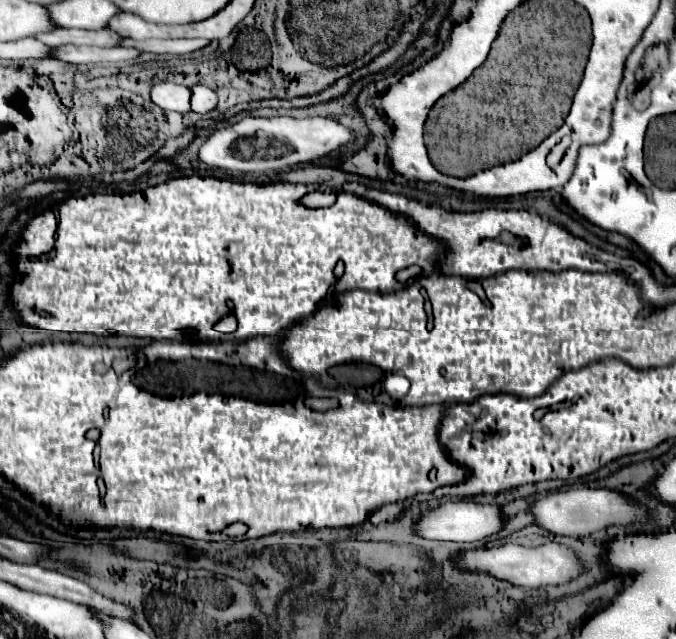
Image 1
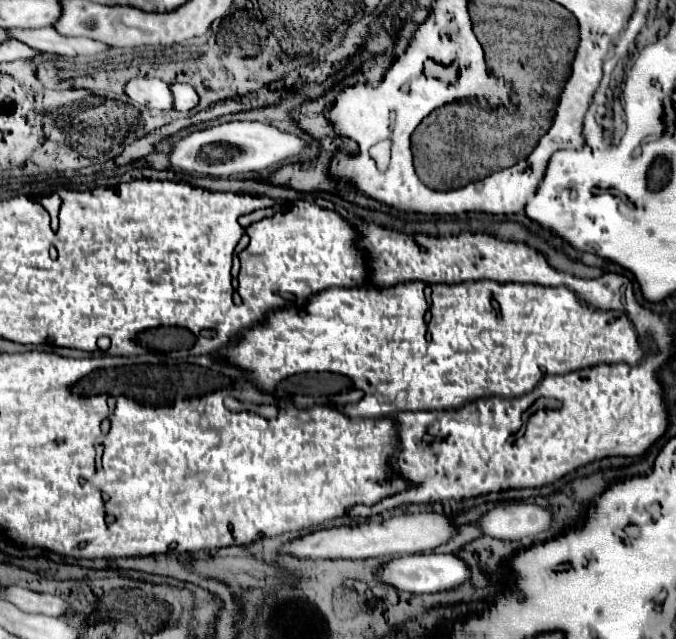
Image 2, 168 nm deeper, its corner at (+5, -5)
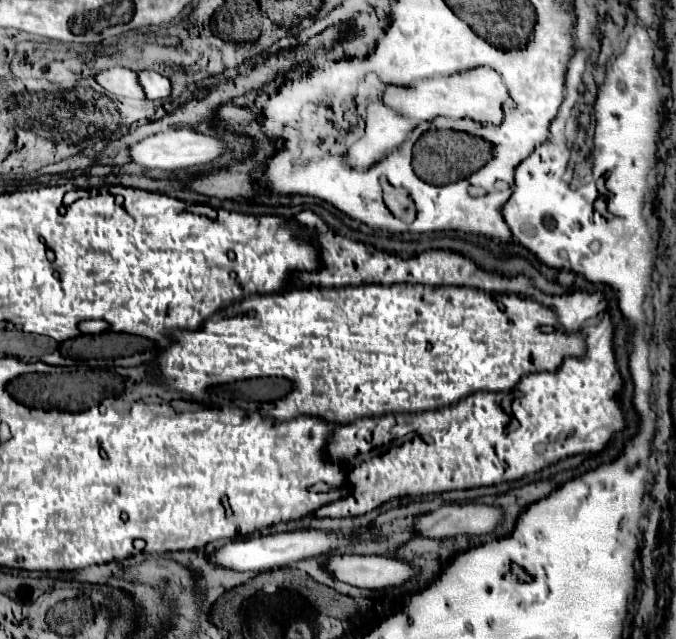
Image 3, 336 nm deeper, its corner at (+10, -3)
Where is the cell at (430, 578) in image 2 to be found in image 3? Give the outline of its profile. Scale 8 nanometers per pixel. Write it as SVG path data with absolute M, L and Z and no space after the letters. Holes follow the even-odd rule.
M334 554L324 562L324 568L336 580L368 590L398 586L416 574L410 564L388 556Z

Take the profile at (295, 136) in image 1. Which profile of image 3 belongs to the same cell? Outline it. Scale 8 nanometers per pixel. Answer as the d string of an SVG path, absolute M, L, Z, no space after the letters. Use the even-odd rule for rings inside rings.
M166 130L130 146L130 162L142 168L156 168L156 170L176 170L176 168L190 168L196 164L208 164L218 158L226 150L226 142L218 140L216 136L204 136L192 130Z

